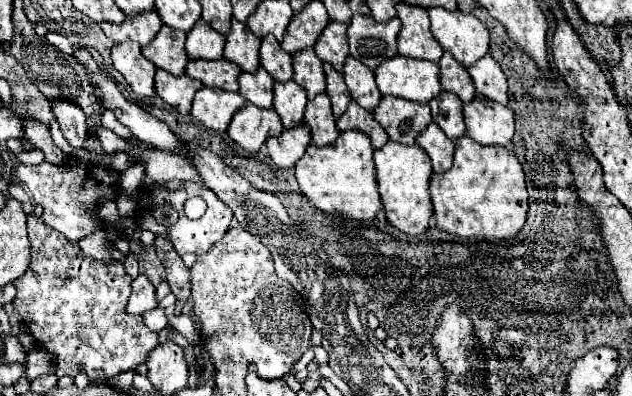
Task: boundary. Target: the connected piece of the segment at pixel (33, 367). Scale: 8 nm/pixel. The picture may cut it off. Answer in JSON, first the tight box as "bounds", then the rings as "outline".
{"bounds":[25,350,55,380],"outline":[[[31,350],[27,354],[27,362],[25,362],[25,378],[27,380],[35,380],[39,376],[47,376],[55,372],[55,360],[49,352],[41,350]]]}

